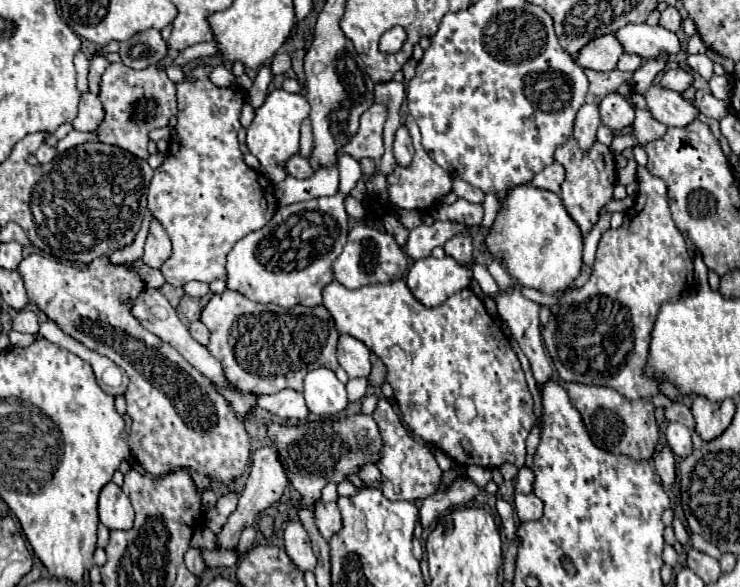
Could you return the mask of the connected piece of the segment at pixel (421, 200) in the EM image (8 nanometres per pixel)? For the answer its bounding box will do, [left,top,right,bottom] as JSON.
[386,116,452,214]

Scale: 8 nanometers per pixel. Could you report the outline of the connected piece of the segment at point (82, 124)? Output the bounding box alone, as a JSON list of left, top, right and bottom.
[72,92,104,132]

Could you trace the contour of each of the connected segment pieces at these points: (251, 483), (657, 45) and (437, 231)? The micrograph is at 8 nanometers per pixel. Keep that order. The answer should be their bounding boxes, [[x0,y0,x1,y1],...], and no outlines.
[[218,446,288,550],[614,24,680,60],[406,220,468,260]]

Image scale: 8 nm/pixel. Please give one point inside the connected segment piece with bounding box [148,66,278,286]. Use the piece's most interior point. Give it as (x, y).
(204, 195)

